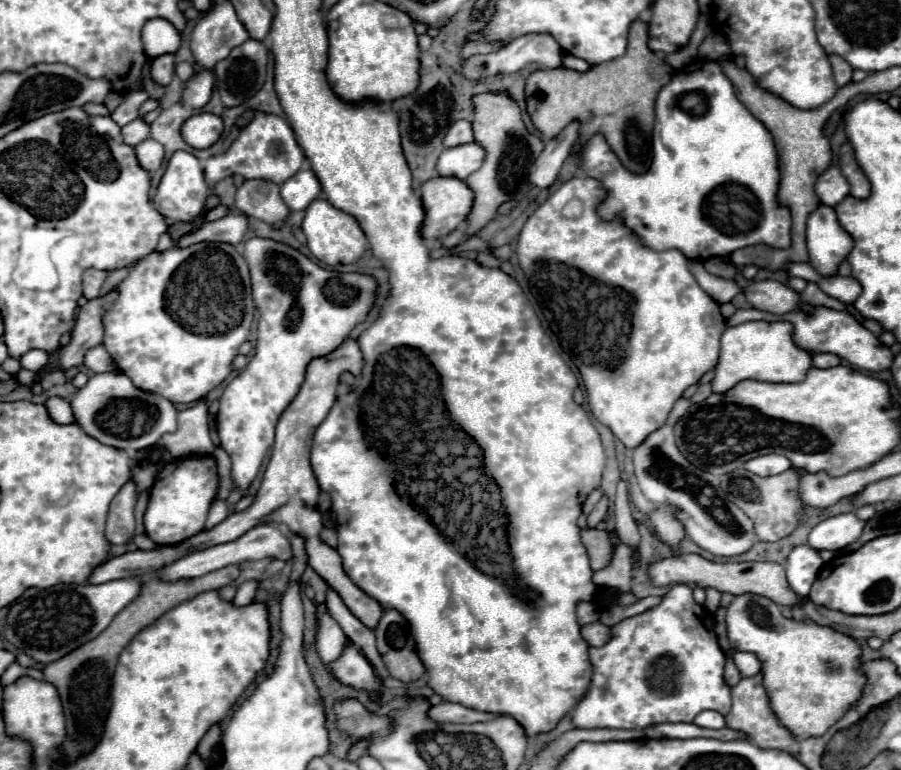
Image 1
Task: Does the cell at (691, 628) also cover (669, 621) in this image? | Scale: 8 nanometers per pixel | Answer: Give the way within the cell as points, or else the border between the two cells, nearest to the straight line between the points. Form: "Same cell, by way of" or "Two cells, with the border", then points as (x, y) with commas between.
Same cell, by way of (680, 637)

